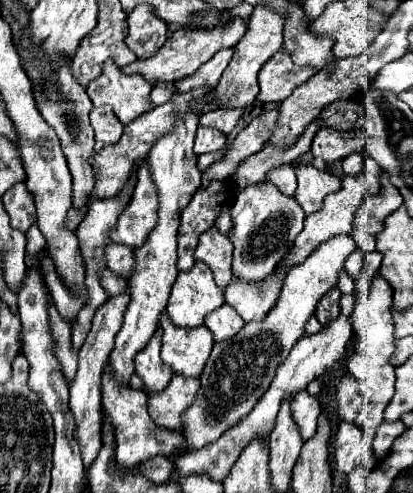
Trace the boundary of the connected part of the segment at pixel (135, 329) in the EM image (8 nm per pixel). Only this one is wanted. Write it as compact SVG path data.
M187 115L187 119L179 119L179 127L171 131L171 135L163 135L155 147L151 147L147 155L147 165L151 179L157 189L159 197L159 221L157 225L149 231L147 241L143 247L135 249L135 267L127 279L129 285L129 303L125 311L125 321L121 331L115 337L115 347L111 351L111 367L113 373L119 381L127 383L129 377L133 375L133 359L135 355L149 343L151 335L157 329L159 315L165 311L167 299L171 285L177 277L177 229L179 229L179 217L183 207L191 201L195 191L201 185L201 171L197 167L197 155L193 153L193 141L195 141L195 131L199 127L199 115Z

